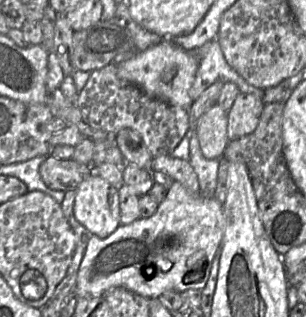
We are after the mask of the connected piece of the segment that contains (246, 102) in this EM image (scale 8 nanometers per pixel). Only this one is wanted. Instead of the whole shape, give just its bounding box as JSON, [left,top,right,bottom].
[227,93,264,141]

